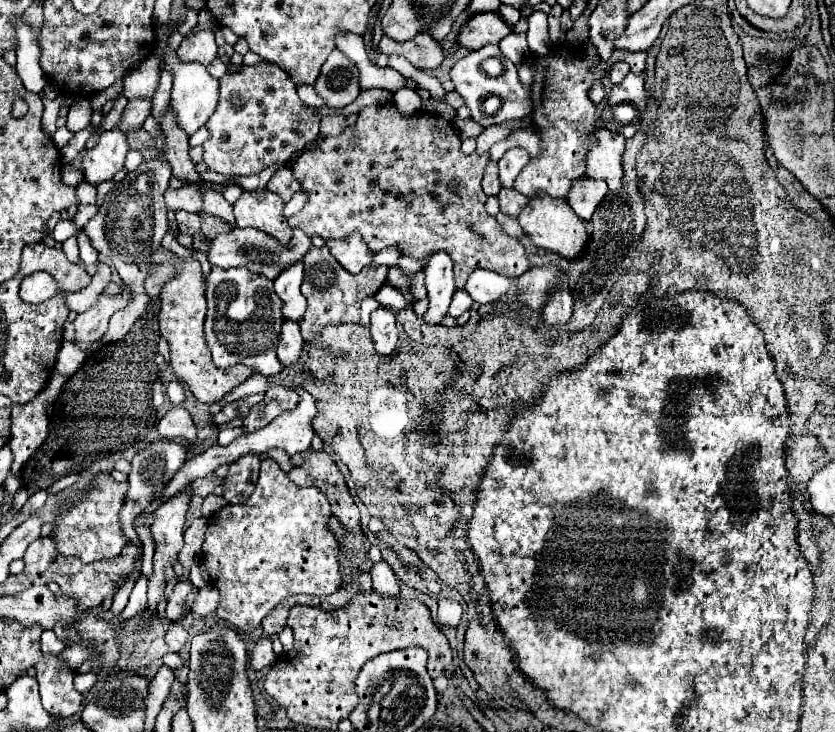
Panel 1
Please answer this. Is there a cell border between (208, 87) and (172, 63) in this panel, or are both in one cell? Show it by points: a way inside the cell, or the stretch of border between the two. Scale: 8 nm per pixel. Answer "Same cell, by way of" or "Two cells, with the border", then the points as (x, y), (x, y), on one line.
Same cell, by way of (191, 79)

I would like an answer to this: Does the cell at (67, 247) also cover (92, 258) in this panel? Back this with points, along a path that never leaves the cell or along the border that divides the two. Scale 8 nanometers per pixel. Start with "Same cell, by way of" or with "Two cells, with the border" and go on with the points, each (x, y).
Two cells, with the border (76, 237), (79, 246), (79, 255), (82, 259), (83, 265)

